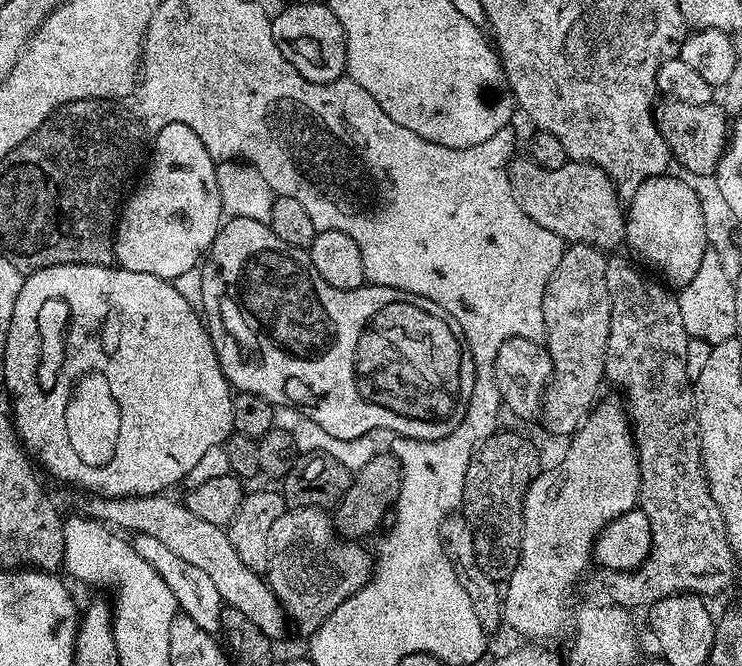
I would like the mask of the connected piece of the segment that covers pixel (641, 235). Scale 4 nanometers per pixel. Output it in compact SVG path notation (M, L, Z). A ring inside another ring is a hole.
M672 174L655 176L654 178L647 179L646 182L639 186L635 194L630 197L629 204L625 219L624 242L626 248L628 244L629 250L633 253L630 254L637 261L642 260L658 268L663 274L661 274L661 277L667 283L672 282L676 284L678 288L683 288L692 282L698 269L700 269L700 263L702 263L702 258L708 249L708 243L706 243L708 231L693 185L688 182L686 184L684 181L672 177Z

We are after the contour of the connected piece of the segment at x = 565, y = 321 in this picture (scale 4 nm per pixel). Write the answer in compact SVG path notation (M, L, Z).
M569 243L562 254L562 262L550 274L550 282L546 286L546 294L542 298L542 314L544 315L544 335L546 347L552 359L552 368L556 371L555 384L548 393L547 411L549 427L565 432L572 428L587 411L588 401L596 389L596 381L606 362L606 342L610 338L610 290L606 290L606 266L609 257L601 249L592 244Z

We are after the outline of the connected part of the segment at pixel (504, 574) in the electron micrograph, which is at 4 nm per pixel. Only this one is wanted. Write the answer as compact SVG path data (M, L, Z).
M515 436L496 437L491 443L481 448L479 455L472 461L471 472L468 472L467 507L473 528L476 528L476 548L480 554L480 566L491 580L507 581L509 576L520 565L520 543L524 533L524 515L520 513L520 498L524 493L525 484L531 480L536 471L536 455L524 440Z

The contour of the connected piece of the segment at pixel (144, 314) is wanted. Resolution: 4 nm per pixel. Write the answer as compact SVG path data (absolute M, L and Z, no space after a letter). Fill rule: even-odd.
M59 264L58 266L43 268L37 272L27 273L24 276L22 290L18 294L18 302L14 302L14 314L10 318L10 330L6 334L6 354L2 358L2 364L4 364L4 384L12 391L12 404L16 407L16 412L14 411L14 423L16 426L16 435L20 437L21 445L33 457L36 455L40 459L41 466L54 479L61 480L64 484L73 484L76 488L85 488L83 491L88 494L99 494L101 496L154 496L167 493L169 490L172 490L168 488L174 487L179 480L181 483L181 481L187 478L190 474L190 469L199 462L202 454L206 454L206 450L210 450L210 446L224 444L234 432L232 426L232 398L234 389L229 384L228 379L224 377L224 371L216 357L212 339L201 313L197 309L192 308L190 302L186 302L186 298L182 298L182 294L178 294L175 283L158 278L154 274L138 274L138 270L126 270L119 266L101 266L98 264Z

